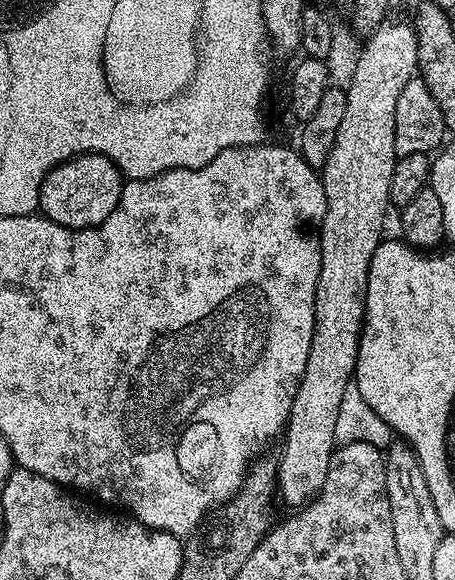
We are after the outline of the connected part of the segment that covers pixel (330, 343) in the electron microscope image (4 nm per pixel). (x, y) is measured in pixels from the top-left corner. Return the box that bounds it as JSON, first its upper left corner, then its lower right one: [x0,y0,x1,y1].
[277,21,418,509]

